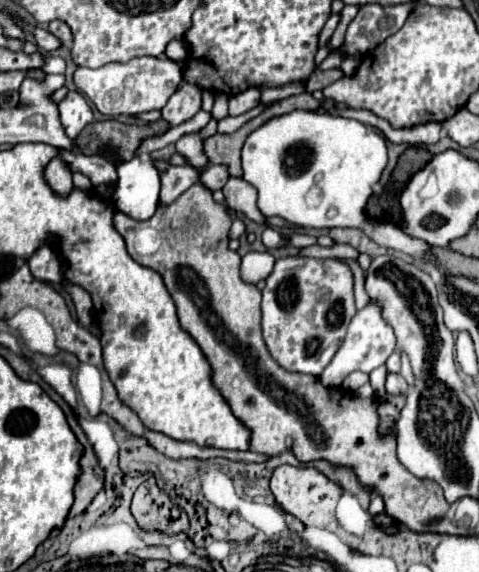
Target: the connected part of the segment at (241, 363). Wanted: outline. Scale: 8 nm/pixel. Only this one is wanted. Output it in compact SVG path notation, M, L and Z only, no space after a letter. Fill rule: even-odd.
M202 184L190 186L178 200L174 200L170 206L158 206L156 214L146 222L136 222L128 218L122 212L116 212L114 226L122 234L128 246L128 254L142 266L148 266L156 270L176 304L180 326L196 340L202 354L206 356L210 368L212 368L212 384L222 392L222 398L230 404L234 416L246 424L250 430L250 450L260 452L266 456L276 456L286 450L286 438L292 438L290 450L296 454L300 462L312 462L326 458L332 464L344 464L352 466L358 474L358 480L364 486L374 486L374 490L384 498L386 514L392 516L396 522L404 524L406 528L414 532L444 532L444 534L456 534L456 504L448 504L442 488L434 484L434 480L420 480L414 474L410 474L396 458L396 440L394 436L378 438L378 400L362 400L354 394L344 392L344 388L326 388L320 384L316 376L308 374L294 374L286 372L272 360L260 328L260 290L252 284L244 284L238 272L240 256L236 252L228 250L228 230L230 230L232 218L226 212L224 204L216 204L212 198L212 192L206 190ZM142 228L154 228L160 234L160 248L154 254L138 254L134 250L134 236Z

